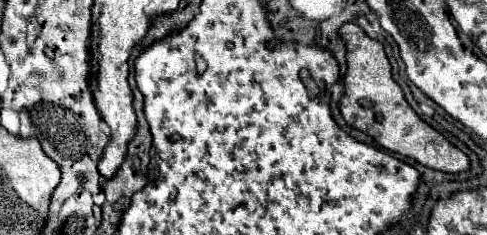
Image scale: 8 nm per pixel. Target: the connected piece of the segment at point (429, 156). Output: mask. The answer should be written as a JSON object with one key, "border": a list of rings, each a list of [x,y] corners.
{"border":[[[344,23],[340,35],[348,47],[346,53],[348,71],[344,75],[344,97],[340,101],[340,111],[346,123],[368,133],[380,147],[406,155],[424,167],[444,173],[468,171],[470,169],[468,155],[462,153],[456,145],[452,145],[442,133],[424,123],[410,107],[400,85],[392,77],[392,65],[386,57],[384,45],[376,39],[370,39],[354,23]]]}

